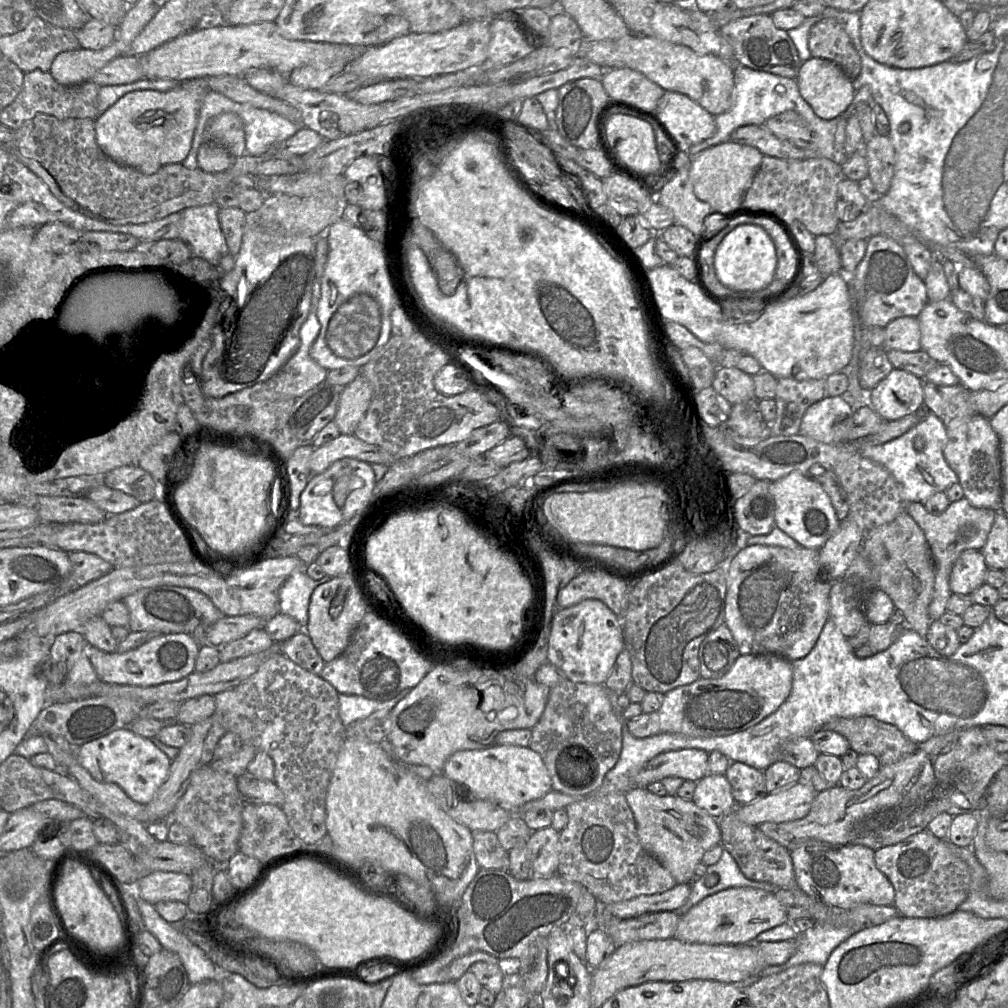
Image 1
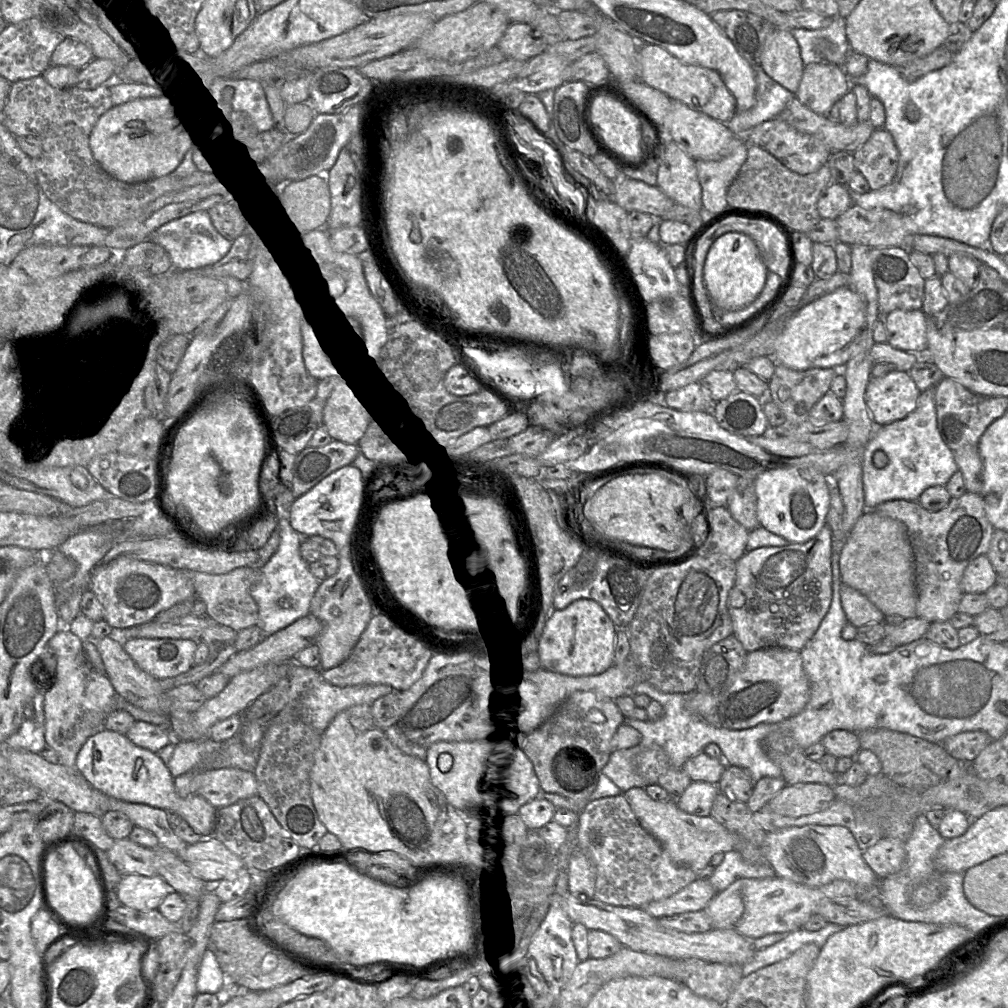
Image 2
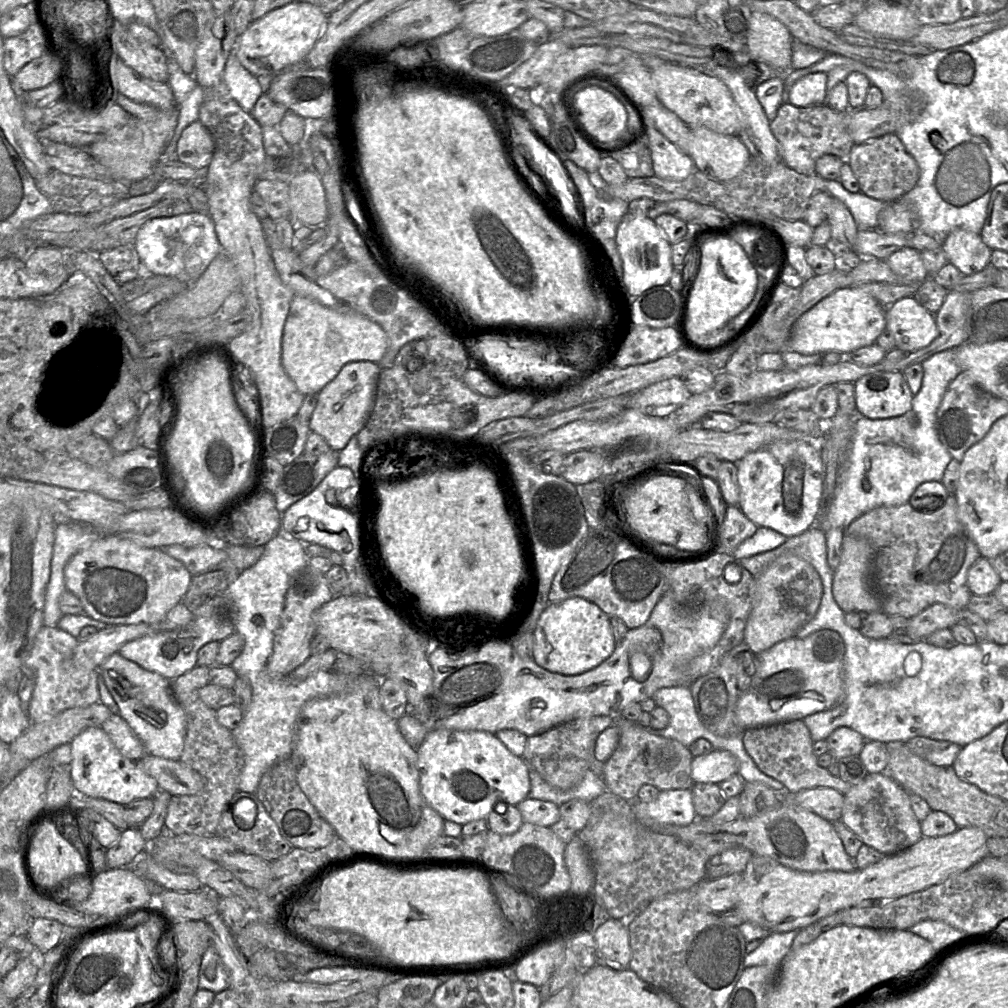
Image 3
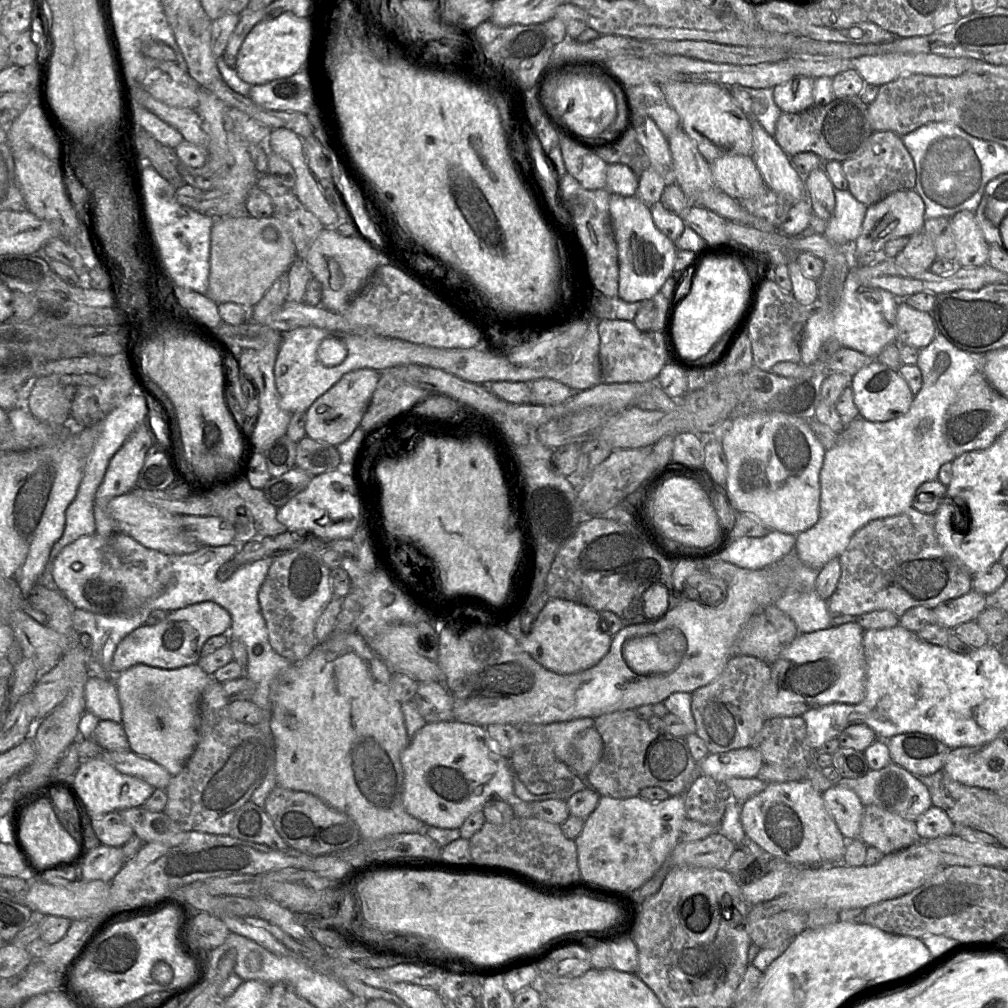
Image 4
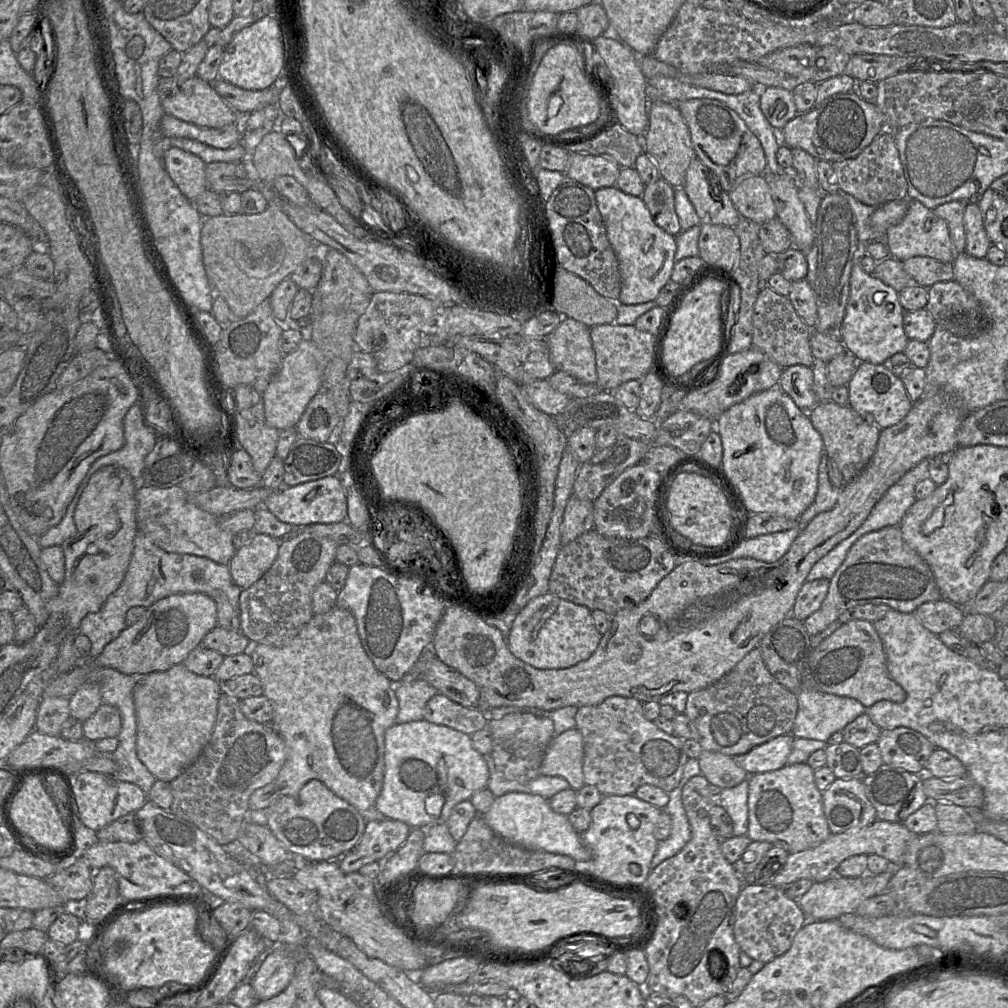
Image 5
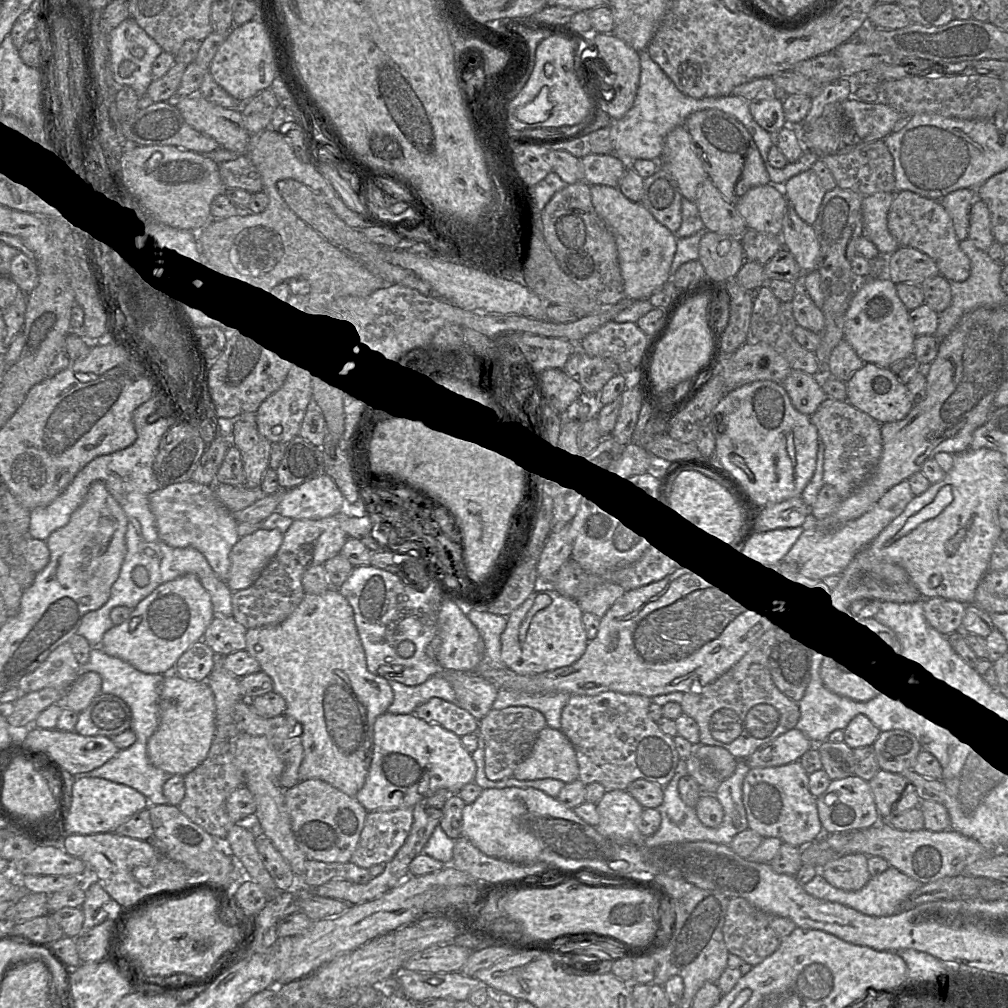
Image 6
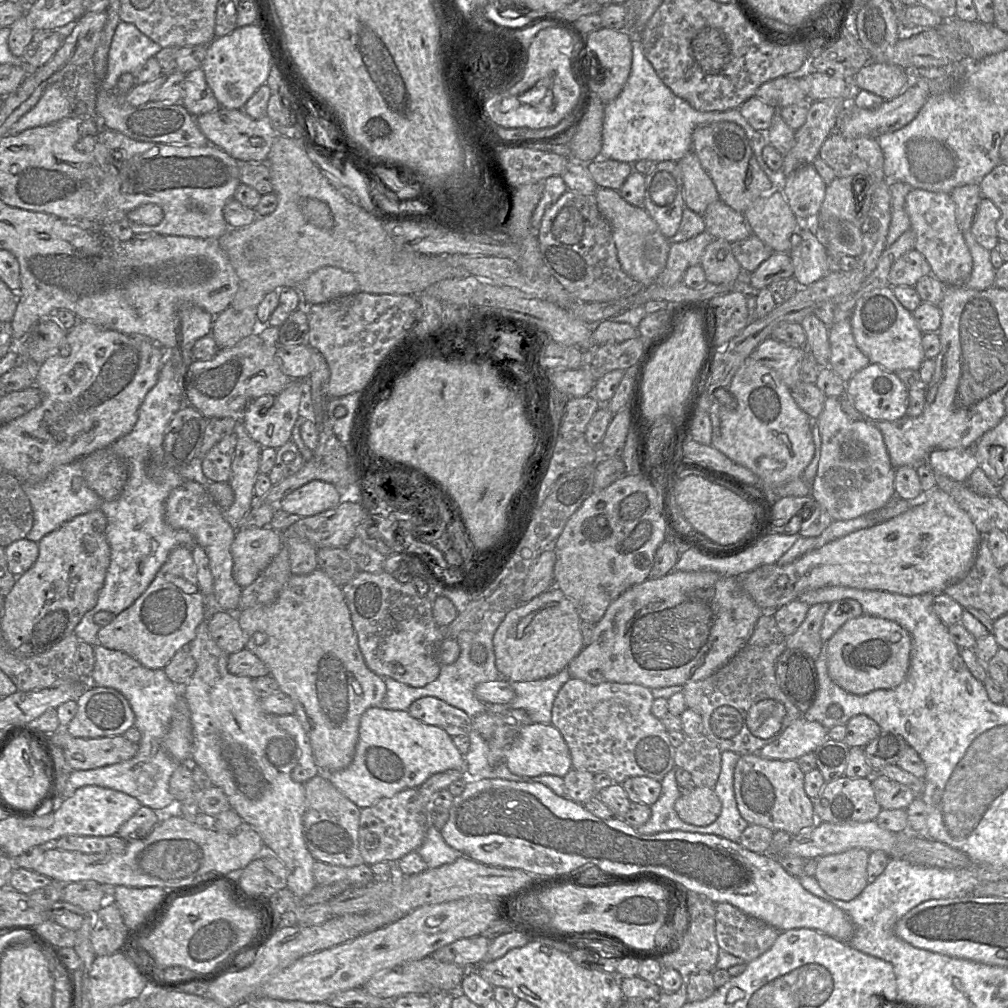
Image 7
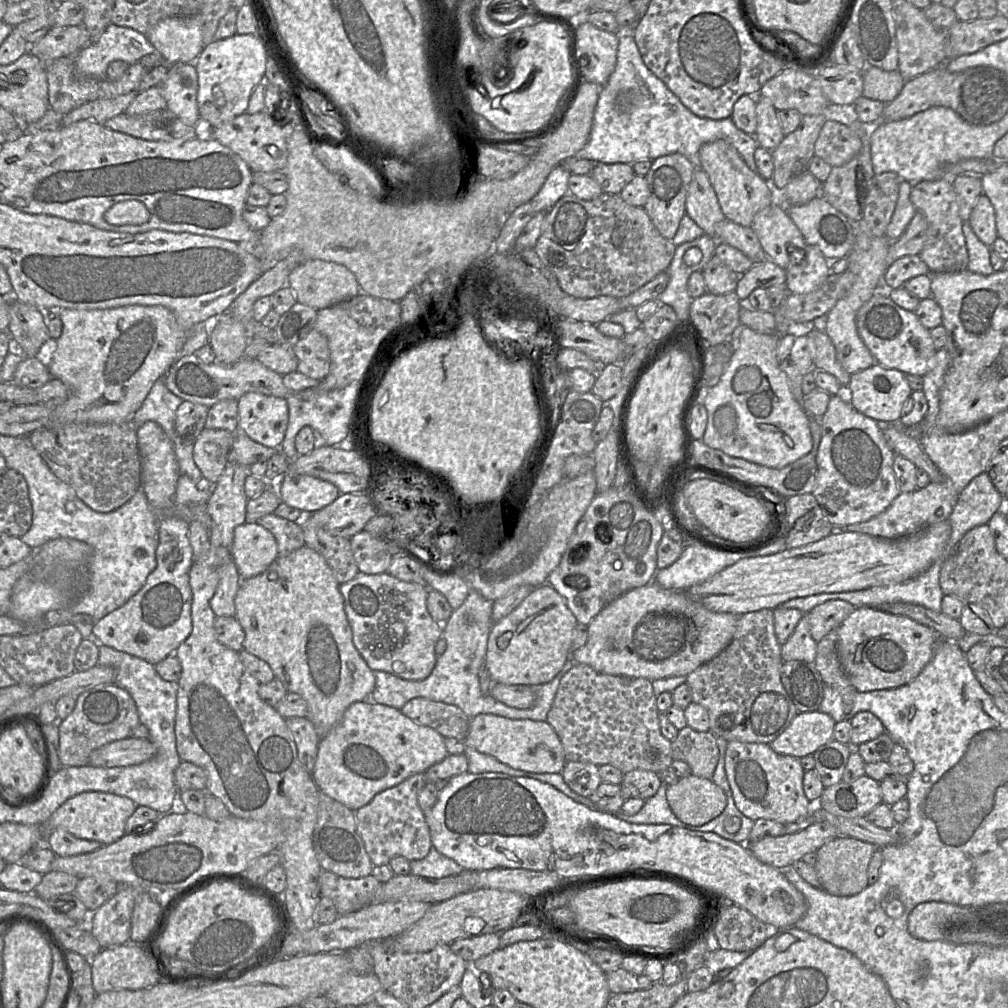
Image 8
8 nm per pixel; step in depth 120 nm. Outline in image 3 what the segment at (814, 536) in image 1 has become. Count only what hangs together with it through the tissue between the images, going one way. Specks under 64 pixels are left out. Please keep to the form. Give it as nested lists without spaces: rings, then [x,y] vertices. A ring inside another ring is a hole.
[[[777,442],[768,448],[750,452],[733,463],[737,467],[740,488],[739,508],[758,527],[770,528],[789,538],[816,524],[823,512],[824,465],[820,442]]]

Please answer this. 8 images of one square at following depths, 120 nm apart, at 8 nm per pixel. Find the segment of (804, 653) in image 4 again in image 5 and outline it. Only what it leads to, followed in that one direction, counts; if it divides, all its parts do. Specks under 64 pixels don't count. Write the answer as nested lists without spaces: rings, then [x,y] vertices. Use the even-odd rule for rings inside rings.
[[[862,619],[842,624],[815,649],[811,648],[801,689],[854,698],[866,707],[882,700],[901,703],[906,699],[904,689],[889,675],[883,644],[873,623]]]

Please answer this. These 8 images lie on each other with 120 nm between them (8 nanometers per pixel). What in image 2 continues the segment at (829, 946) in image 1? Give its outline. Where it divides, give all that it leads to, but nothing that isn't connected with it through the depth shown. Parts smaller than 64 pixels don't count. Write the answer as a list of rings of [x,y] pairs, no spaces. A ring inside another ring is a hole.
[[[828,923],[818,931],[808,931],[801,928],[790,932],[774,945],[757,950],[752,959],[742,966],[743,976],[746,977],[763,967],[790,957],[804,944],[813,943],[821,948],[830,936],[842,929],[843,927],[838,924]]]

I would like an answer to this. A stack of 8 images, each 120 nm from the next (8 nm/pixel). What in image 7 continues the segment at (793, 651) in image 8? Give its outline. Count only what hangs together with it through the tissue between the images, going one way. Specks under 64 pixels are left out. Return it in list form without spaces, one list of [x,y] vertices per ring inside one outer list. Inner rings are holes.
[[[823,602],[810,606],[801,625],[786,637],[786,648],[798,648],[816,660],[822,648],[820,631],[830,604]]]

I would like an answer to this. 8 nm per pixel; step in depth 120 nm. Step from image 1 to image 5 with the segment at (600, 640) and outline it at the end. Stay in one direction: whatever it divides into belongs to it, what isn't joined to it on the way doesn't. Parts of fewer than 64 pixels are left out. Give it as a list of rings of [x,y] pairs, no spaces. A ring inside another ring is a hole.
[[[548,591],[530,600],[516,613],[507,645],[515,657],[537,669],[561,669],[588,659],[597,649],[601,637],[587,607]]]

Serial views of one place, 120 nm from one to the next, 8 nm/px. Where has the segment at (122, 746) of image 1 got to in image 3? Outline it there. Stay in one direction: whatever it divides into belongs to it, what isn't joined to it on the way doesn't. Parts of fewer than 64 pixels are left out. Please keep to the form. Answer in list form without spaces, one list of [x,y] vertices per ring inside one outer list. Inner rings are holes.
[[[89,727],[73,739],[69,773],[77,793],[86,797],[106,799],[121,805],[151,798],[159,790],[155,778],[147,774],[139,761],[124,757],[102,727]]]

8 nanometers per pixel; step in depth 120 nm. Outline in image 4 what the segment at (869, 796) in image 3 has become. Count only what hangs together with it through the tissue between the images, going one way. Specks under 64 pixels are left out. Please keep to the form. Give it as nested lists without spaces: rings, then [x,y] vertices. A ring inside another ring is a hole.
[[[875,805],[864,808],[859,838],[865,845],[877,848],[885,856],[906,849],[921,840],[915,821],[908,821]]]

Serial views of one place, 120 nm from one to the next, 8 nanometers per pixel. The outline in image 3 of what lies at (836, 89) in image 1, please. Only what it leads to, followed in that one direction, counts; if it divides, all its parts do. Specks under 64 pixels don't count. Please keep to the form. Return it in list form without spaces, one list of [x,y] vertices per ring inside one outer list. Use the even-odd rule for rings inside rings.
[[[827,73],[808,74],[798,80],[788,93],[788,103],[797,107],[827,104]]]

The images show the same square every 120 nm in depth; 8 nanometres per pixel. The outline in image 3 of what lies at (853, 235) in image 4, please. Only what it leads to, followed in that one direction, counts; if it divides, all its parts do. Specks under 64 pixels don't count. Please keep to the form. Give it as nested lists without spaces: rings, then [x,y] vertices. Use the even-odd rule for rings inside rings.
[[[823,180],[823,189],[846,206],[859,230],[876,229],[878,214],[887,202],[873,199],[862,192],[849,192],[835,180]]]

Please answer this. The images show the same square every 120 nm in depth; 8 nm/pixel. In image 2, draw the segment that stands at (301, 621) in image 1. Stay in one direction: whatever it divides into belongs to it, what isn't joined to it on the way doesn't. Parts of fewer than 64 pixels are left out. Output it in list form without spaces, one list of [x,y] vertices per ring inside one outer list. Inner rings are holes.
[[[281,518],[278,522],[280,543],[277,551],[260,569],[259,580],[251,588],[251,596],[258,606],[257,626],[264,637],[270,636],[310,614],[310,603],[321,580],[309,569],[309,563],[300,553],[303,537],[293,529],[290,520]]]

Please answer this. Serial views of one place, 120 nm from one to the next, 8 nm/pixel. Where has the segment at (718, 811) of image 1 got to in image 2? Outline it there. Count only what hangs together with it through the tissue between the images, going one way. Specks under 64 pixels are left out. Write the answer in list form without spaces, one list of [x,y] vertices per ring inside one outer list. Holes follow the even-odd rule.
[[[691,782],[686,790],[674,798],[677,806],[684,812],[700,817],[710,815],[713,801],[720,792],[718,784]]]

